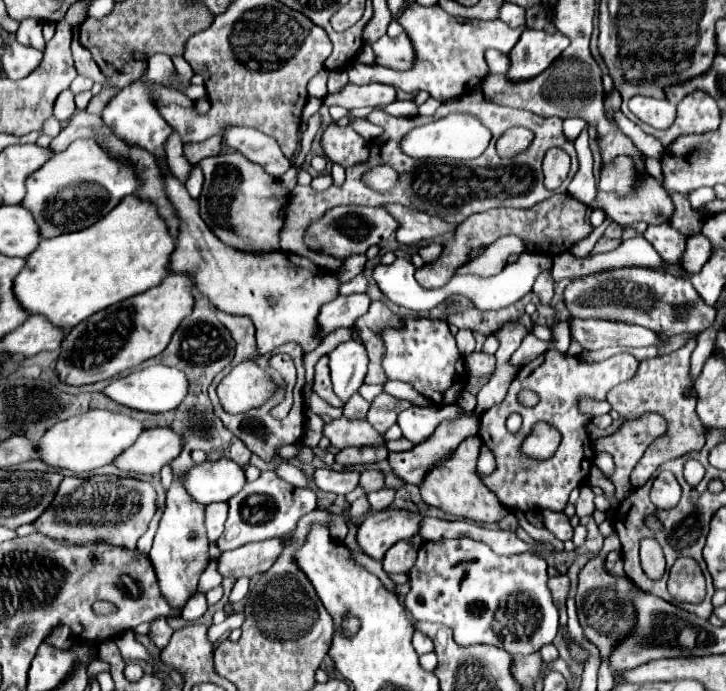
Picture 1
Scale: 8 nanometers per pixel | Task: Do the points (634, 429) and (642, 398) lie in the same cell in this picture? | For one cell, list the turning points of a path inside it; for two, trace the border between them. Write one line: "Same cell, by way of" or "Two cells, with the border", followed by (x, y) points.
Two cells, with the border (627, 420), (636, 420), (640, 415), (649, 412), (659, 413), (666, 419)

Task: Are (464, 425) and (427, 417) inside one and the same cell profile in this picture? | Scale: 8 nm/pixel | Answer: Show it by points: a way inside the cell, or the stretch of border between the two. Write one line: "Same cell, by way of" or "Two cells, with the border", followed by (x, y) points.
Two cells, with the border (414, 445), (422, 444), (429, 440), (436, 427), (443, 420), (457, 420), (461, 414), (469, 414), (469, 416), (479, 414)

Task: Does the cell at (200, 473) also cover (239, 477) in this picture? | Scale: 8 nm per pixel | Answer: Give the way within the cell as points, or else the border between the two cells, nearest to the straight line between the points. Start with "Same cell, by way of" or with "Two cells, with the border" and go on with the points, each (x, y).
Same cell, by way of (220, 480)

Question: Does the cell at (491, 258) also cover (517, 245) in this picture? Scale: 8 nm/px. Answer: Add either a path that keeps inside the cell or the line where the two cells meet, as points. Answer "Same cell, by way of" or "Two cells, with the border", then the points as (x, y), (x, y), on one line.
Same cell, by way of (504, 249)

